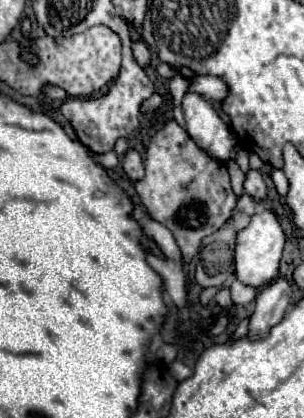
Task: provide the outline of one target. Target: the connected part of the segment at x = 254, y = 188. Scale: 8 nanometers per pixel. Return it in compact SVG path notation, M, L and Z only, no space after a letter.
M249 169L249 173L245 175L245 193L249 193L251 197L257 197L257 199L265 199L267 185L265 185L263 175L257 169Z

